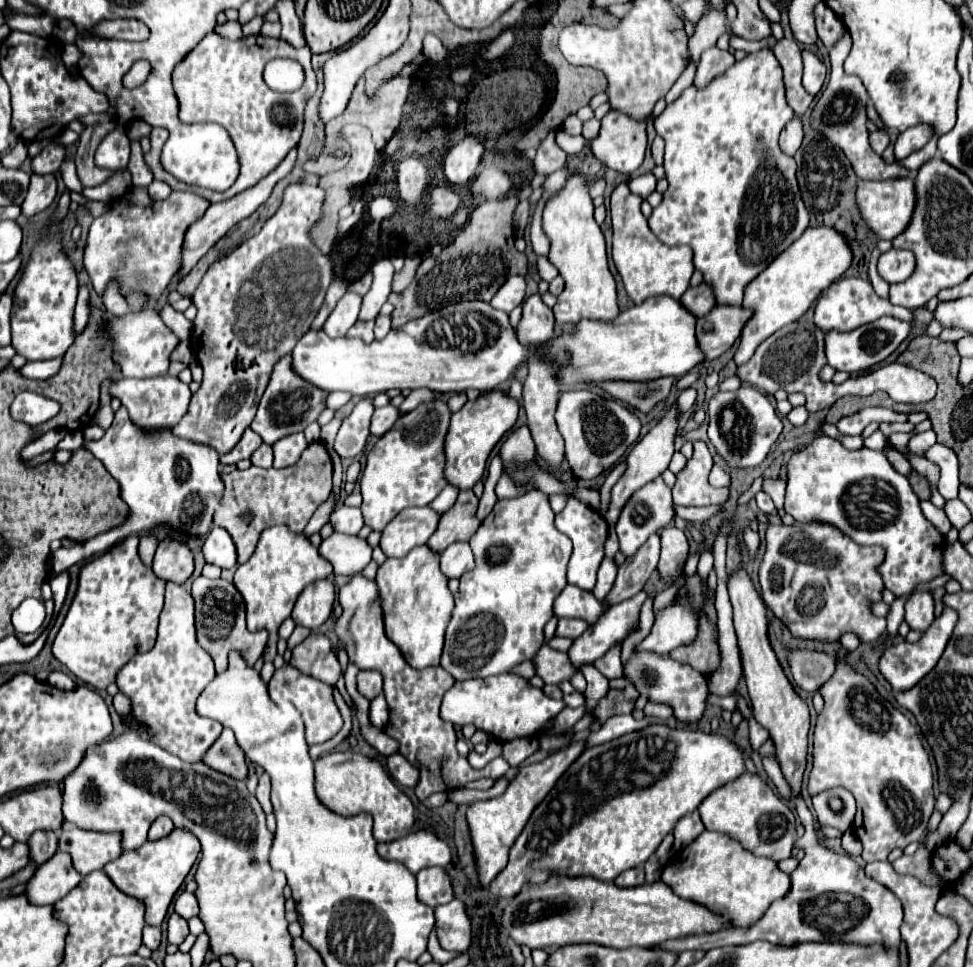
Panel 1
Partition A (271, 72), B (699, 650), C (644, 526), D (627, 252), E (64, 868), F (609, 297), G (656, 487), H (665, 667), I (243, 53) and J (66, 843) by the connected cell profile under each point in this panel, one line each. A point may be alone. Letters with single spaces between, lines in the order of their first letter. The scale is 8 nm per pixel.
A
B
C G
D
E
F
H
I
J

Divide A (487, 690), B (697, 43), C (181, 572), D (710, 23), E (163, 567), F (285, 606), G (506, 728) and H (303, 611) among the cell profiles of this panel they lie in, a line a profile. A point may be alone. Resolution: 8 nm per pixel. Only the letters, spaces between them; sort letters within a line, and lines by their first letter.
A G
B D
C E
F
H

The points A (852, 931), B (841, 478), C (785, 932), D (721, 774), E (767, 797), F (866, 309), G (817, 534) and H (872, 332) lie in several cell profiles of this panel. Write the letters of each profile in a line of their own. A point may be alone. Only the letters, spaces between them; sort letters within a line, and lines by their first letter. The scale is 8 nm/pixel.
A C
B
D
E
F
G
H

